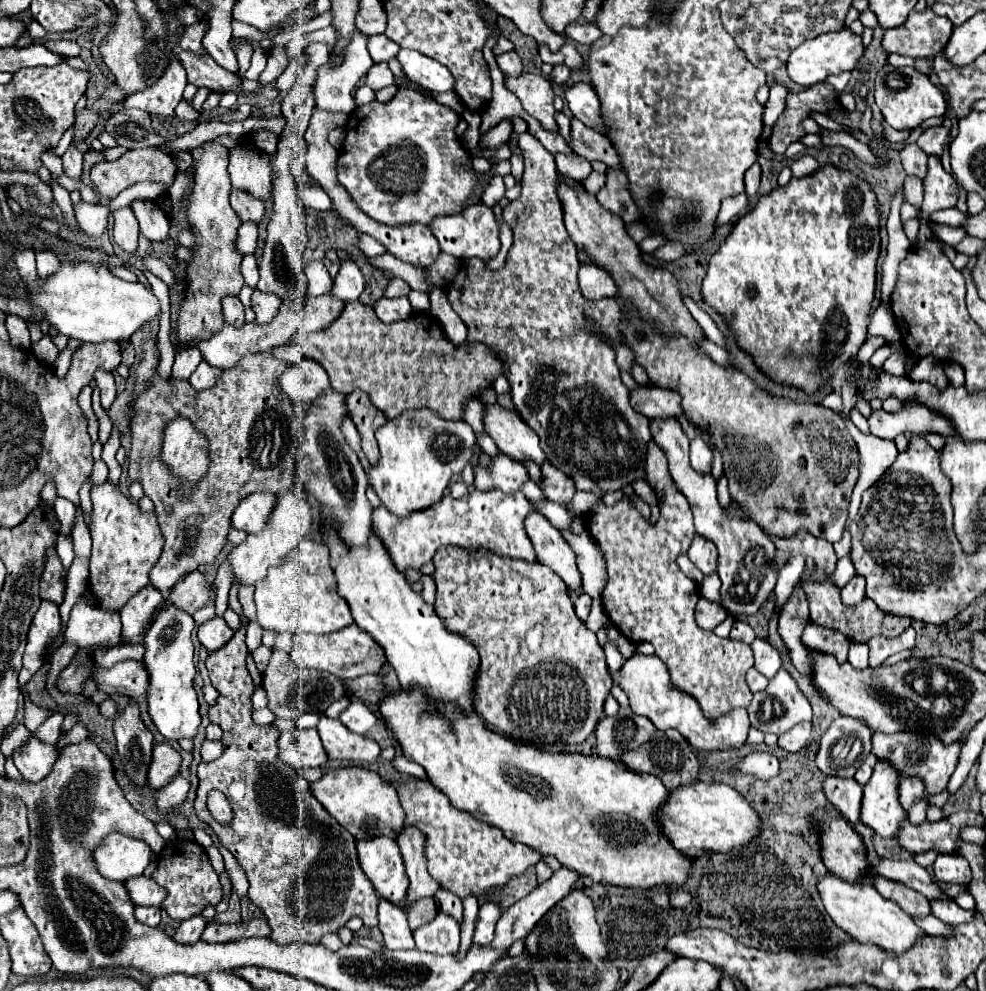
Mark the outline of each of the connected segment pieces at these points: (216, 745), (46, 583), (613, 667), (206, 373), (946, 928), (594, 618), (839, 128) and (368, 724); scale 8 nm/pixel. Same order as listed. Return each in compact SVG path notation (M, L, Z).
M204 740L202 748L200 748L202 762L216 760L216 756L220 756L220 752L222 752L222 744L220 744L220 742L210 742L210 740Z
M48 548L44 556L44 572L40 580L40 598L60 606L64 600L64 580L66 580L66 568L62 566L56 550Z
M606 642L604 654L606 654L606 664L608 664L608 670L610 670L610 674L614 676L614 674L622 668L624 658L622 658L622 654L614 648L614 644L612 644L612 642Z
M202 360L188 380L190 380L192 388L206 390L206 388L212 388L212 384L216 384L216 376L220 376L220 368L214 368Z
M926 916L924 920L914 918L914 922L916 922L926 934L938 934L938 936L942 936L942 934L948 936L948 932L954 928L952 924L946 924L946 922L942 922L942 920L934 918L934 916Z
M594 594L596 598L592 600L592 612L590 612L590 616L588 616L588 620L586 620L586 624L588 624L588 630L592 630L592 632L598 632L606 622L608 622L608 616L606 616L606 612L602 610L602 602L600 602L600 594Z
M816 114L816 116L812 116L812 118L814 118L822 128L826 128L826 130L832 130L832 132L850 132L846 126L834 122L830 116L820 116L820 114Z
M352 700L348 708L340 714L340 722L354 734L368 734L376 720L376 714L360 700Z

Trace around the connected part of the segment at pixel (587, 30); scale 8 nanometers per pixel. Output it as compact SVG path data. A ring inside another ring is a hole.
M584 18L568 24L568 28L564 30L564 34L566 34L568 38L572 38L574 42L578 42L578 44L588 44L588 46L590 46L596 38L600 38L598 26L596 26L594 22L584 20Z

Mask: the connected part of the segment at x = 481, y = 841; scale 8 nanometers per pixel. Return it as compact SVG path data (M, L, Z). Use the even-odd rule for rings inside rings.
M390 780L400 796L400 804L406 812L404 826L416 826L424 834L424 854L430 876L448 892L468 898L482 898L494 888L504 888L512 878L522 876L530 866L542 860L542 854L522 842L512 842L504 832L488 822L480 822L464 810L450 804L448 796L442 794L428 780Z

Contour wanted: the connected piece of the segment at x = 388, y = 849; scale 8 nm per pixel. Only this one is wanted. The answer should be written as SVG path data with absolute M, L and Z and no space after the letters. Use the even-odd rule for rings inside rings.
M378 836L370 840L358 840L358 862L370 880L376 894L392 904L404 900L404 892L408 888L408 878L404 872L404 862L400 856L400 848L394 838Z

